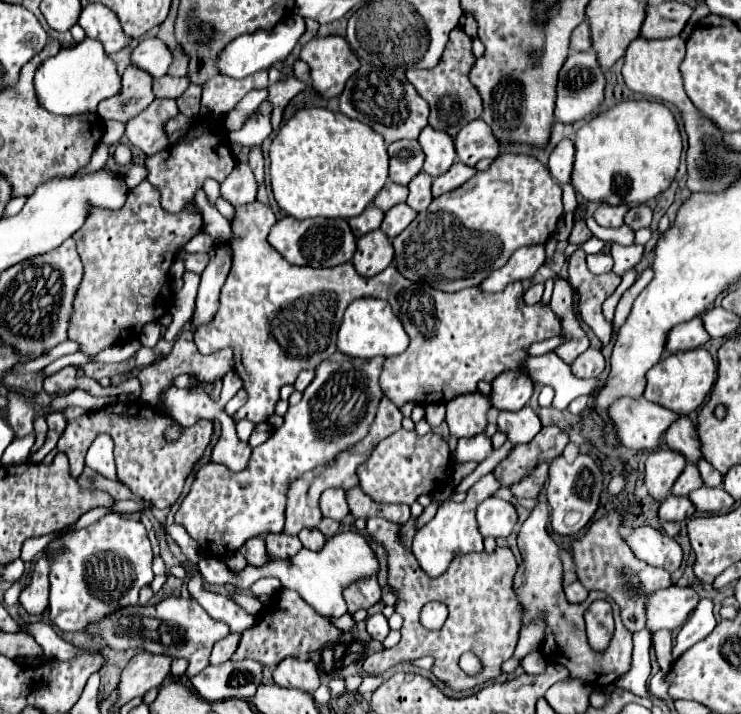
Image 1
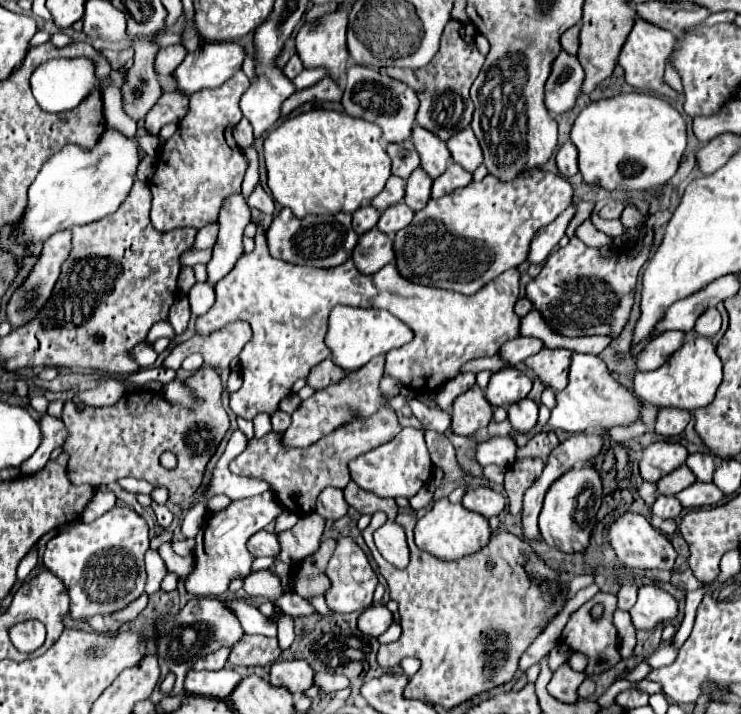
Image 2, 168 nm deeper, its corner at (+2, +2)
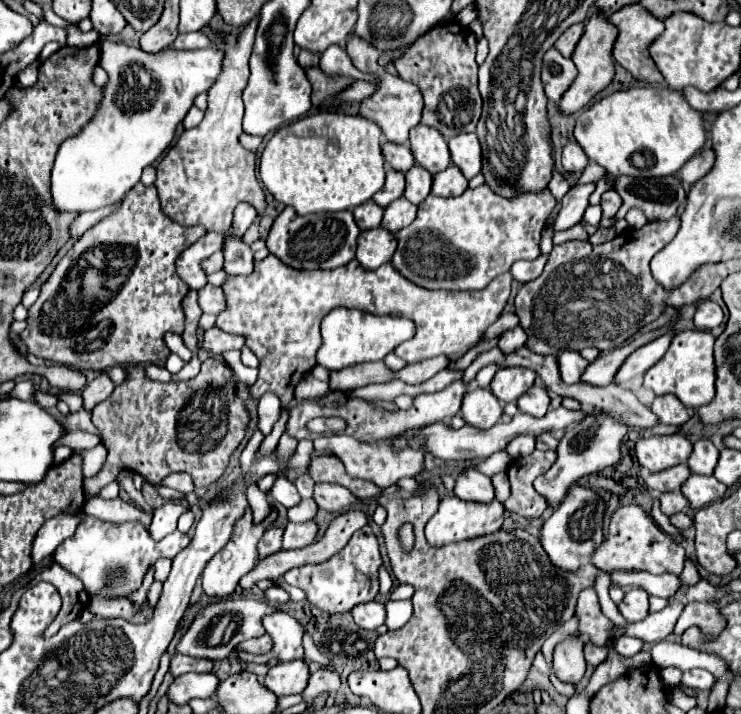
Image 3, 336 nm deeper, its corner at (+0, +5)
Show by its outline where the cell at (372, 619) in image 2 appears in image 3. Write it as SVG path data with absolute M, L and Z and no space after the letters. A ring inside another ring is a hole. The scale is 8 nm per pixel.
M372 600L372 602L366 602L366 604L354 606L352 608L352 616L354 616L354 622L360 628L376 630L386 620L386 606L380 600Z

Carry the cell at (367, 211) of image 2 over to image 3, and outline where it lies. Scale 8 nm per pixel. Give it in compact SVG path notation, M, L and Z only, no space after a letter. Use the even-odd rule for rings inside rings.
M366 202L366 204L360 204L354 208L354 218L356 218L356 224L360 230L372 230L372 228L378 228L380 226L380 220L382 220L382 212L384 208L380 208L376 202Z

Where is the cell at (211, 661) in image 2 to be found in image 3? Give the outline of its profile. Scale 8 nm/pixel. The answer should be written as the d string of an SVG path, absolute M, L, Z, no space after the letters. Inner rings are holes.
M176 654L170 662L170 672L174 676L182 676L184 672L210 672L214 668L214 662L208 658L192 658L192 656L180 656Z

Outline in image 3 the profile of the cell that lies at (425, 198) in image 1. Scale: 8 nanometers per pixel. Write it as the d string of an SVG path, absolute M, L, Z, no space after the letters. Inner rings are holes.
M412 166L410 172L406 174L404 196L418 206L430 194L430 188L432 188L432 174L420 166Z

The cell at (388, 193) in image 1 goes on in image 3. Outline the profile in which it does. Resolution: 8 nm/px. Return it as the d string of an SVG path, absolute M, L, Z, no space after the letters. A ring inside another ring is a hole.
M388 168L388 172L386 172L386 184L384 184L384 188L380 192L376 192L376 196L372 200L378 206L386 208L392 200L400 198L402 194L404 194L404 174Z

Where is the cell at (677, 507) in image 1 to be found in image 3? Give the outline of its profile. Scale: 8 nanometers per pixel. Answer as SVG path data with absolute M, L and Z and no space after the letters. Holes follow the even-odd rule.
M666 492L660 496L660 508L666 516L672 516L676 512L682 512L688 508L688 500L684 498L682 492Z

